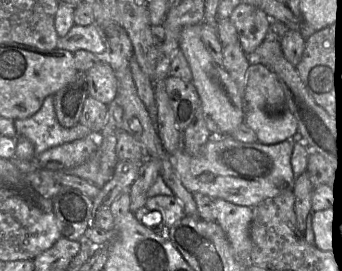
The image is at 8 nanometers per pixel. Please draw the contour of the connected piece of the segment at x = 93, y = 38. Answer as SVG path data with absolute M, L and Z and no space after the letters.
M96 24L73 25L65 36L59 37L56 48L72 53L86 50L104 57L107 53L107 40L104 32Z

